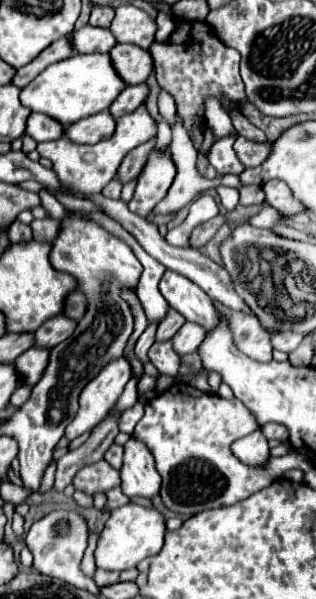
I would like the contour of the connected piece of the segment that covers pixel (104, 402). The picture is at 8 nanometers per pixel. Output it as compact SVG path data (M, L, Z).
M117 359L117 363L111 363L107 371L101 371L91 383L87 383L87 391L83 391L83 399L79 399L79 413L73 423L67 425L65 437L79 437L103 421L115 407L129 379L131 365L125 359Z

